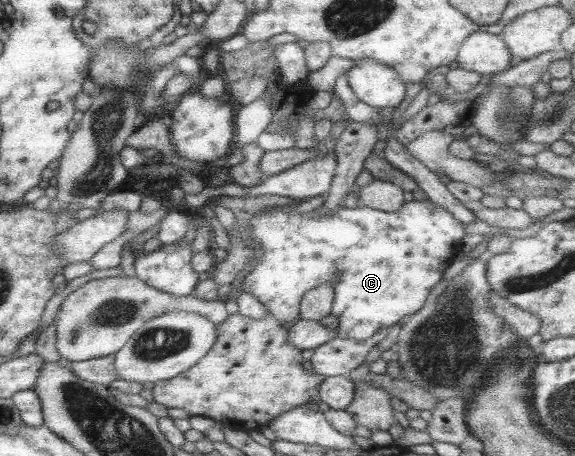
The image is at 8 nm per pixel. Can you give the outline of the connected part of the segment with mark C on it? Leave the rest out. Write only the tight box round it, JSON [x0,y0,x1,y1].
[240,200,465,341]

